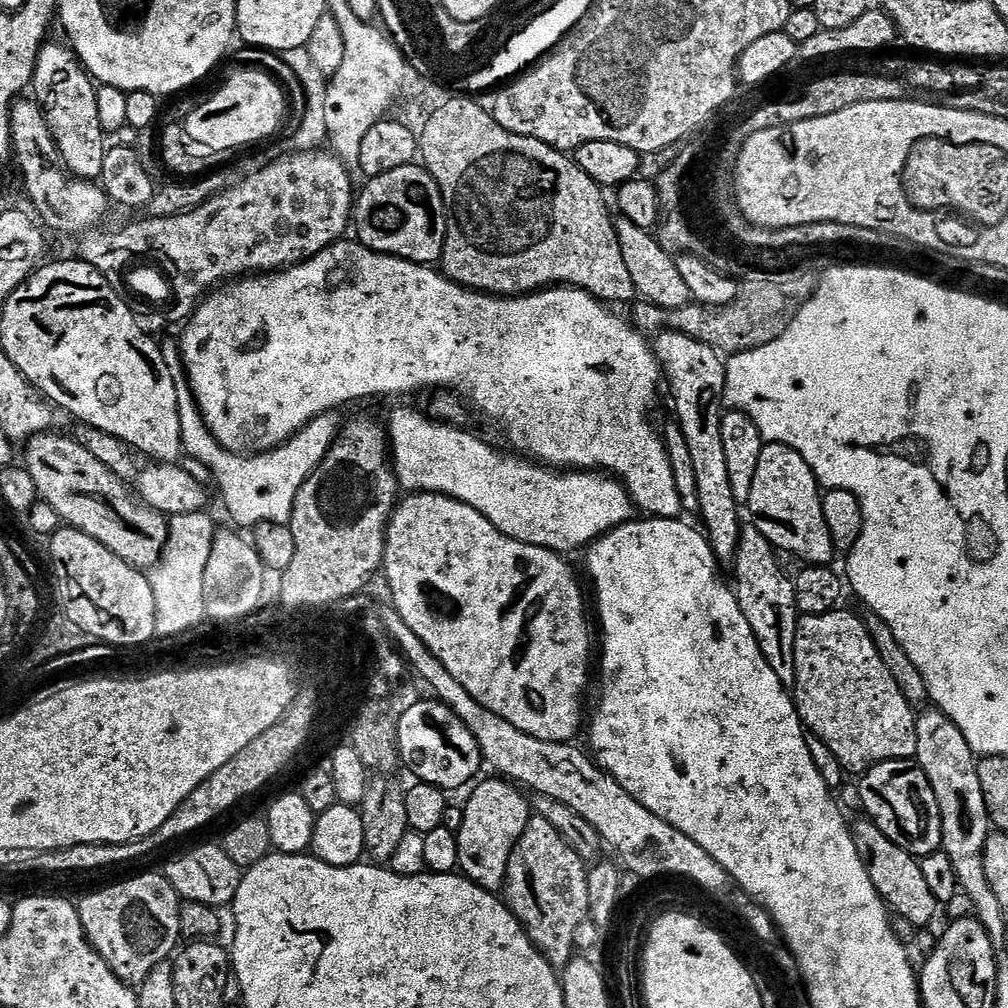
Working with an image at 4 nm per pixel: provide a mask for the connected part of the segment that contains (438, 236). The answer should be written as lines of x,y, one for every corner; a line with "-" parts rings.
419,163
398,166
369,179
359,189
354,200
354,232
355,228
355,239
370,250
415,264
435,265
444,255
448,233
448,211
444,208
442,190

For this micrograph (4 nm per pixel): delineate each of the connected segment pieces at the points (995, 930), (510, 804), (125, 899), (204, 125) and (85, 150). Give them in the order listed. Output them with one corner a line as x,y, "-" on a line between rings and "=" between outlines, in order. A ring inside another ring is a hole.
932,706
916,717
915,763
930,778
930,790
938,798
938,814
942,818
941,849
950,858
954,874
960,883
960,892
973,902
975,919
990,934
992,943
1000,946
1004,940
1006,918
994,894
994,886
986,878
984,847
990,835
990,821
986,810
986,798
982,798
982,782
978,782
976,769
978,757
966,742
962,730
939,708
=
504,778
494,779
481,779
471,789
473,792
464,804
464,817
460,820
456,837
460,855
459,871
479,888
499,893
504,886
510,854
530,819
530,800
520,793
523,791
515,783
=
144,872
141,876
132,876
129,880
120,880
109,888
100,888
89,896
78,900
80,921
89,942
95,946
96,952
114,970
121,982
129,986
138,986
154,970
154,966
165,963
177,951
181,943
180,934
180,895
174,890
167,876
156,872
=
236,72
209,100
204,100
188,117
182,120
184,129
194,134
198,142
206,142
213,150
231,153
232,144
256,144
267,136
272,136
284,120
284,92
264,72
=
45,43
38,54
36,73
30,85
35,99
44,112
60,156
69,173
78,180
99,181
106,151
106,133
98,120
97,81
89,76
75,52
67,43

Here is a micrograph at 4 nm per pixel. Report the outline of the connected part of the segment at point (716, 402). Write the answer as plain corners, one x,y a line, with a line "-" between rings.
660,330
654,339
654,351
656,360
662,369
662,380
666,385
666,396
672,399
672,408
676,411
675,423
680,425
682,438
686,438
686,450
690,450
690,459
694,465
694,479
698,485
698,506
700,507
699,519
704,519
702,523
703,531
708,538
708,544
712,547
712,552
721,561
731,561
738,546
742,520
741,505
737,504
734,498
734,490
730,490
730,469
726,463
726,449
722,443
722,397
724,394
724,365
721,353
708,344
703,344
700,340
687,336
684,332
674,332
671,330

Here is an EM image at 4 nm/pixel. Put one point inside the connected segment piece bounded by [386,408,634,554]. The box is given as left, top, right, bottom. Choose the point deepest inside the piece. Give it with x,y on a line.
561,510

